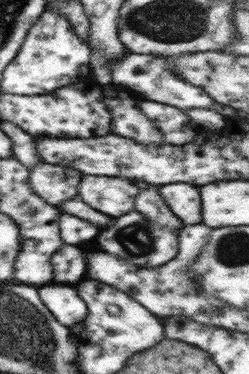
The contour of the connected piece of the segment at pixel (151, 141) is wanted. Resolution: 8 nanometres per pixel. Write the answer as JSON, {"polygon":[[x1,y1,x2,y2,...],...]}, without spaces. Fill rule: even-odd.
{"polygon":[[110,83,104,86,104,91,103,100,112,114,112,133,134,139,148,147,166,145,162,132,140,111,136,97,129,88]]}

